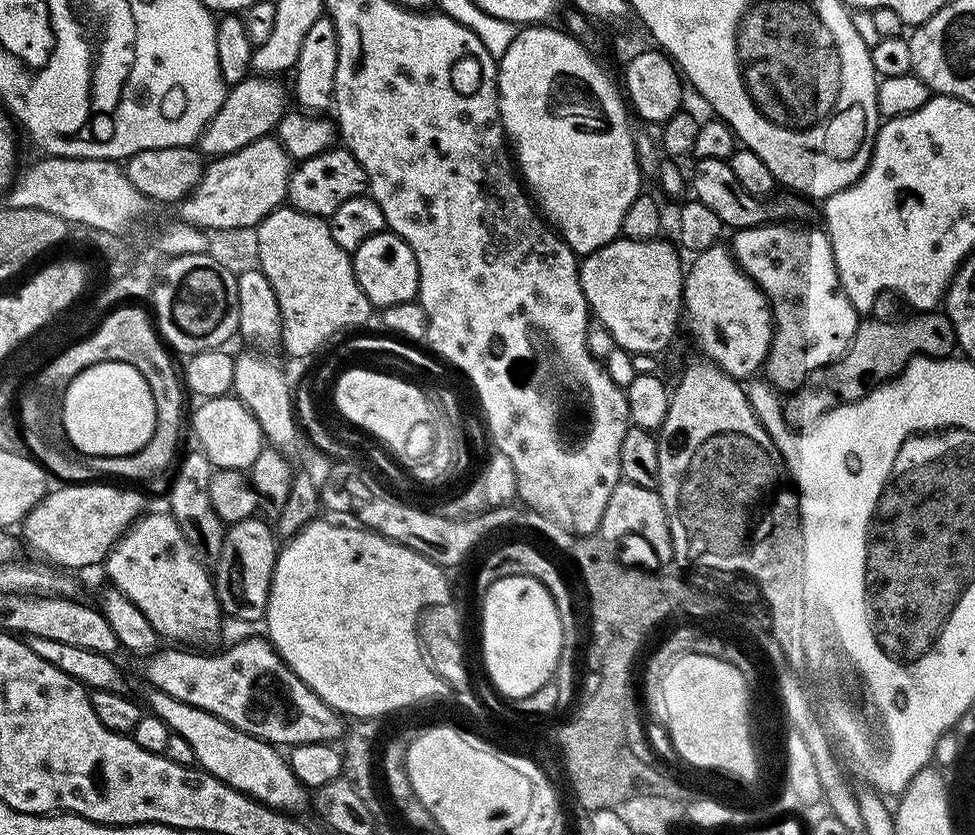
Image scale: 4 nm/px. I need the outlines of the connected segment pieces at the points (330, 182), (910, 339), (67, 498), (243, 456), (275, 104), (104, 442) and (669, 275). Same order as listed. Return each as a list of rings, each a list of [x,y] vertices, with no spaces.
[[[337,146],[301,160],[293,167],[286,200],[299,212],[327,218],[334,214],[334,210],[338,210],[338,206],[342,206],[342,202],[350,202],[350,198],[365,195],[367,186],[368,175],[364,173],[358,158],[354,158],[347,147]]]
[[[943,311],[912,314],[909,320],[901,324],[879,324],[876,320],[868,319],[872,318],[861,319],[848,351],[842,359],[831,365],[827,373],[837,401],[862,399],[873,382],[893,380],[917,354],[952,354],[957,351],[956,331]]]
[[[89,482],[61,485],[60,489],[56,491],[53,489],[45,493],[43,499],[24,517],[22,529],[24,528],[24,536],[29,546],[52,560],[53,562],[50,562],[53,565],[66,570],[72,570],[68,568],[88,568],[98,563],[101,565],[107,559],[113,545],[116,544],[124,532],[145,511],[143,496],[134,490],[128,489],[131,487],[110,482],[100,482],[104,484],[98,483]]]
[[[232,394],[201,401],[198,406],[193,416],[191,413],[190,428],[192,424],[199,442],[197,445],[211,465],[218,470],[250,470],[266,441],[257,419],[250,414],[249,408]]]
[[[259,74],[249,75],[227,89],[224,104],[200,135],[198,148],[205,157],[219,158],[242,150],[250,142],[269,135],[286,115],[290,96],[280,92],[279,79],[265,78]]]
[[[107,360],[82,370],[82,374],[68,383],[62,399],[64,432],[69,442],[88,458],[129,456],[146,446],[156,429],[156,407],[150,386],[129,364]]]
[[[615,238],[579,261],[580,285],[591,315],[600,320],[606,326],[606,330],[610,330],[617,349],[624,349],[631,354],[660,352],[671,342],[672,335],[676,332],[676,323],[679,320],[681,323],[685,269],[682,264],[680,268],[681,253],[677,245],[672,244],[667,244],[664,238],[655,240]]]

